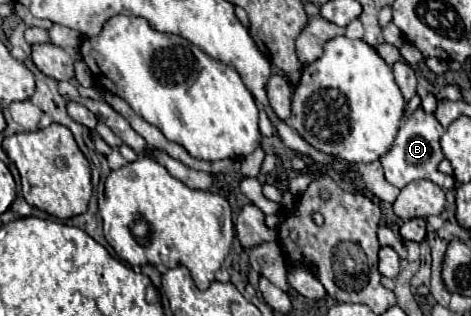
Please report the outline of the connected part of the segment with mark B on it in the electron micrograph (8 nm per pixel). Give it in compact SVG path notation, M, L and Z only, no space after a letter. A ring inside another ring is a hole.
M417 109L401 127L399 133L393 141L393 147L381 157L385 179L395 185L395 187L405 187L411 181L417 179L429 179L441 189L455 189L455 177L453 175L443 175L439 173L437 165L443 159L441 147L439 147L439 137L445 133L445 129L439 125L439 121L433 115L425 115L421 109Z

